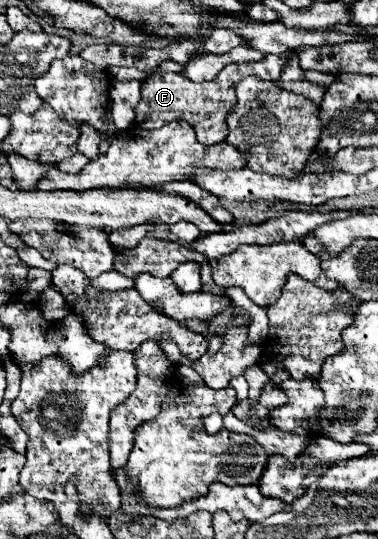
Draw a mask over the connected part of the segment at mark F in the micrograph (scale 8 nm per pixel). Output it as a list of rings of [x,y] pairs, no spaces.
[[[266,56],[260,62],[230,64],[214,80],[202,82],[202,84],[194,84],[190,78],[186,78],[182,74],[154,72],[150,78],[146,78],[142,82],[142,100],[136,106],[136,124],[144,130],[154,130],[166,122],[182,118],[194,128],[200,144],[204,144],[204,146],[220,144],[228,136],[226,116],[228,116],[228,110],[232,110],[232,102],[236,102],[236,82],[240,82],[240,78],[246,78],[246,76],[278,80],[286,62],[288,62],[288,58],[284,58],[284,56],[280,56],[280,58]]]

